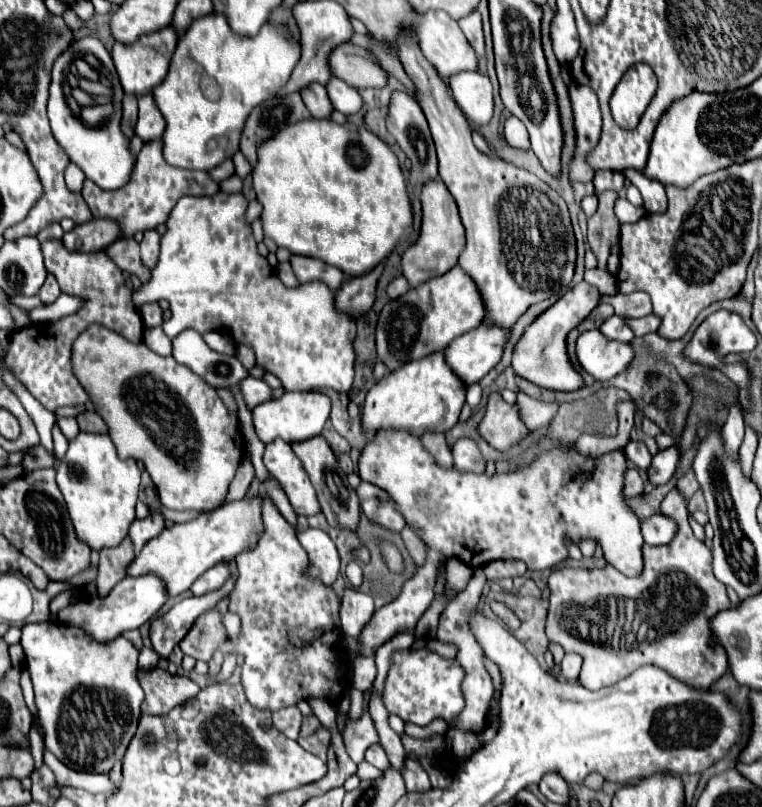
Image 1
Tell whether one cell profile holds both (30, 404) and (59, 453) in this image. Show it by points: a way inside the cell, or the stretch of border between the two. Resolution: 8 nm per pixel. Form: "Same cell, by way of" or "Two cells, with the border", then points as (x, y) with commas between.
Two cells, with the border (53, 455), (54, 443), (52, 439), (52, 429), (56, 423)

